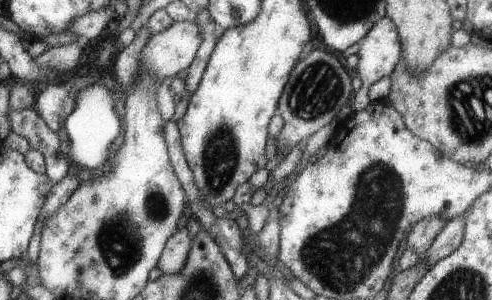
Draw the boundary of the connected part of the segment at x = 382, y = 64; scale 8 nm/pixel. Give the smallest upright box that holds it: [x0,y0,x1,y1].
[350,16,402,111]

